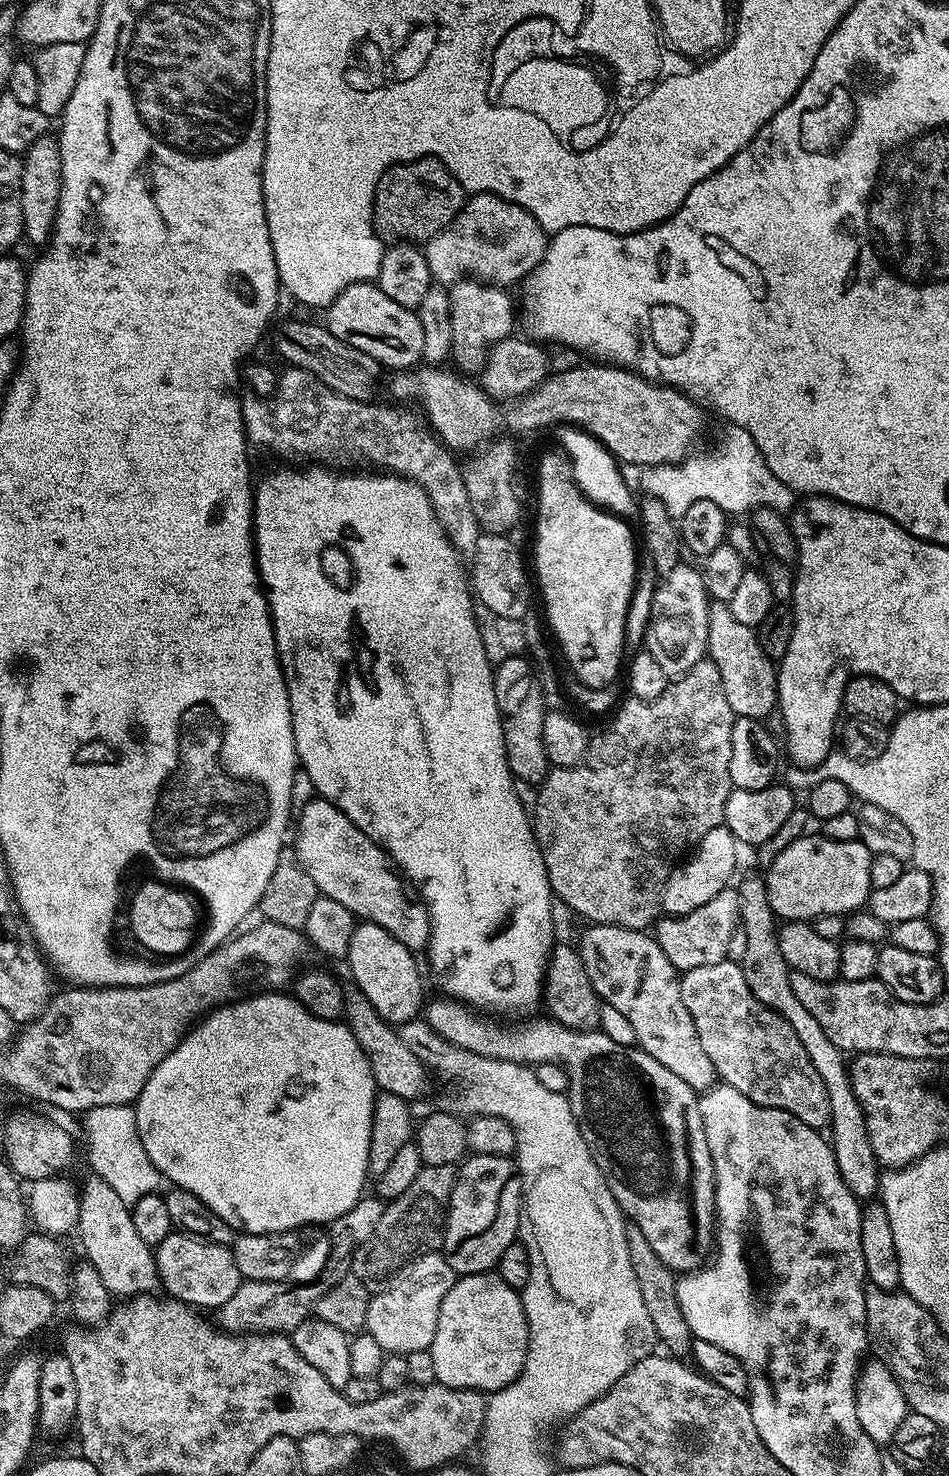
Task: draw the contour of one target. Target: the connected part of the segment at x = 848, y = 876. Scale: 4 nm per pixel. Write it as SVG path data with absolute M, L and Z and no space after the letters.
M799 836L767 868L763 877L769 905L781 921L811 922L822 914L844 916L863 909L872 892L870 862L874 853L860 839L850 842L831 840L829 836Z

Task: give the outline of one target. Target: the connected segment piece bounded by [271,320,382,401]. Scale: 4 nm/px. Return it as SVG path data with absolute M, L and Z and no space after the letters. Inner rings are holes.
M284 320L275 325L271 333L272 344L276 352L285 360L284 364L293 368L301 368L314 374L319 381L324 382L330 390L348 399L371 401L372 383L382 373L382 366L370 354L362 354L362 350L354 350L354 346L346 346L342 338L334 338L323 323L311 324L308 320Z

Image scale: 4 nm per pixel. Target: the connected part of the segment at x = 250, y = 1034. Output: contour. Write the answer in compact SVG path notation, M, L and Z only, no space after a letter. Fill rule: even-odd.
M273 990L222 1004L212 1009L199 1022L193 1023L176 1049L166 1054L166 1058L162 1058L160 1065L150 1074L142 1094L134 1101L134 1107L138 1138L142 1138L142 1146L146 1146L150 1162L154 1162L161 1177L169 1185L190 1190L194 1198L202 1198L202 1202L206 1202L206 1206L210 1206L210 1210L214 1210L214 1214L218 1214L222 1222L235 1228L237 1233L270 1234L296 1232L307 1224L331 1225L333 1220L346 1214L350 1206L362 1199L364 1179L369 1179L370 1176L370 1130L377 1095L378 1089L370 1070L370 1062L366 1062L366 1054L362 1054L362 1046L358 1046L358 1038L354 1038L347 1023L318 1018L310 1014L310 1010L303 1008L295 995Z

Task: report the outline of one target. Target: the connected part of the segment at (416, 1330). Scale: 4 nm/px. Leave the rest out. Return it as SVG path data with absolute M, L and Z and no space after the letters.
M421 1251L409 1260L407 1268L399 1273L395 1282L372 1296L366 1310L364 1328L367 1335L372 1336L386 1354L407 1354L432 1347L438 1330L438 1310L442 1310L442 1298L446 1298L450 1286L456 1284L458 1274L439 1251L428 1251Z

